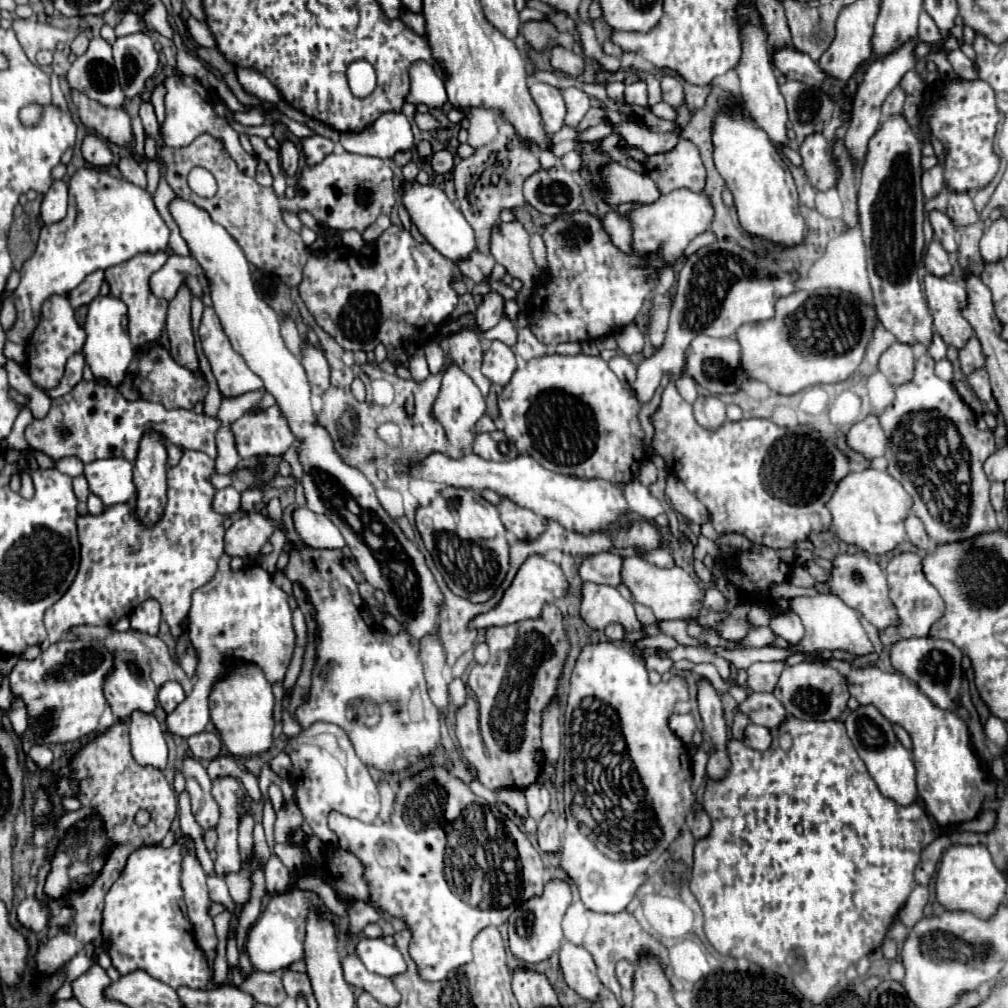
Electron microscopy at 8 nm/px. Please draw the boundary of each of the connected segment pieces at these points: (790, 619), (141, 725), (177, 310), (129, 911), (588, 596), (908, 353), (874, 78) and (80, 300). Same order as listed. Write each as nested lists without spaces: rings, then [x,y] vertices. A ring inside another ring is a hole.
[[[779,612],[771,616],[771,630],[781,638],[789,640],[791,644],[799,644],[803,638],[803,624],[801,618],[793,612]]]
[[[135,710],[129,718],[131,728],[131,754],[141,766],[155,766],[165,770],[167,766],[167,742],[163,738],[161,724],[153,714]]]
[[[183,284],[177,290],[175,298],[169,300],[165,330],[167,330],[169,342],[171,342],[173,360],[177,360],[181,366],[187,366],[189,370],[197,372],[199,362],[197,362],[197,354],[195,354],[189,314],[191,314],[191,292]]]
[[[179,836],[173,846],[141,846],[129,858],[121,876],[113,882],[105,896],[101,936],[111,964],[119,974],[145,970],[155,980],[171,988],[207,988],[211,970],[207,954],[201,950],[193,936],[187,918],[181,888],[181,852],[193,854],[191,836]]]
[[[583,582],[579,598],[579,614],[593,630],[603,630],[607,624],[617,622],[629,632],[629,642],[643,638],[641,622],[635,618],[631,600],[625,600],[613,586]]]
[[[895,342],[879,358],[879,370],[881,370],[881,374],[887,376],[887,380],[893,386],[909,382],[913,378],[913,370],[915,370],[915,360],[913,360],[911,346]]]
[[[909,42],[909,44],[901,46],[897,52],[891,52],[889,56],[883,56],[881,60],[875,60],[865,68],[863,80],[861,80],[855,100],[853,100],[853,112],[851,112],[853,118],[851,118],[851,124],[845,134],[845,146],[849,150],[849,156],[855,164],[855,168],[859,168],[863,164],[863,158],[867,154],[867,144],[881,126],[881,104],[883,104],[885,96],[889,96],[889,92],[899,84],[901,76],[915,64],[913,48],[915,48],[915,42]]]
[[[103,270],[91,272],[77,288],[73,288],[73,292],[69,292],[69,302],[73,308],[79,308],[83,304],[89,304],[89,300],[93,300],[93,296],[99,294],[99,288],[103,284]]]

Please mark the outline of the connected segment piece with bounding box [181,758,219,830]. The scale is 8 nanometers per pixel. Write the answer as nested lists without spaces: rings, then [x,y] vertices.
[[[185,758],[181,770],[187,780],[185,790],[191,796],[191,810],[197,824],[203,830],[215,828],[219,822],[219,806],[211,796],[211,778],[207,776],[207,770],[195,758]]]

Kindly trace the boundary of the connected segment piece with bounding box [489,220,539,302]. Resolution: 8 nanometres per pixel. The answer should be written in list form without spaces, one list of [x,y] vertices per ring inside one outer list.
[[[513,220],[507,224],[503,222],[495,226],[491,230],[489,250],[495,262],[507,268],[507,274],[523,282],[523,288],[517,294],[517,302],[525,302],[525,298],[529,298],[533,292],[539,270],[535,266],[535,260],[529,248],[529,234],[525,232],[523,224],[519,220]]]

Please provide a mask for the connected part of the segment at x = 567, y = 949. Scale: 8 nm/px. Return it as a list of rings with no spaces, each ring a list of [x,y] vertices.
[[[563,942],[559,960],[569,988],[573,988],[581,998],[589,1002],[599,1002],[601,982],[597,978],[597,968],[591,954],[583,946]]]

